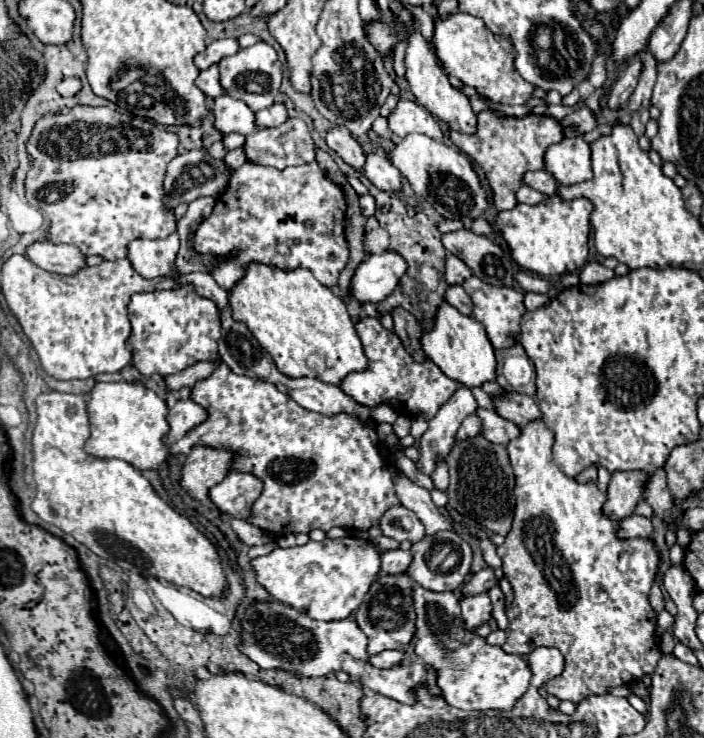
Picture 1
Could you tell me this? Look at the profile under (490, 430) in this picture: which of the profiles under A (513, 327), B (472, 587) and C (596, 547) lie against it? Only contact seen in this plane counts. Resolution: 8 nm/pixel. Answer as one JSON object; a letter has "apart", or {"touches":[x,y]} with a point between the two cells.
{"A":"apart","B":"apart","C":{"touches":[515,437]}}

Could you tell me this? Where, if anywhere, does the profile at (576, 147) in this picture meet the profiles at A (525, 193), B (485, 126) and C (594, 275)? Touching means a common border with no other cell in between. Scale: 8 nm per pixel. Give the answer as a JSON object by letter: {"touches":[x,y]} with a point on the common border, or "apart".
{"A":"apart","B":{"touches":[548,148]},"C":"apart"}

